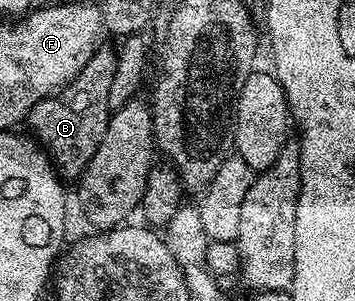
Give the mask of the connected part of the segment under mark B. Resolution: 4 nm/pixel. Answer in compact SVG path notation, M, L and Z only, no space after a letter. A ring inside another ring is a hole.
M113 49L95 50L76 77L49 98L37 102L28 112L25 125L30 126L29 133L46 151L54 169L63 179L81 178L92 156L96 156L100 140L104 140L104 128L108 128L108 120L112 113L108 92L112 92L112 76L116 72L117 63L118 59Z

